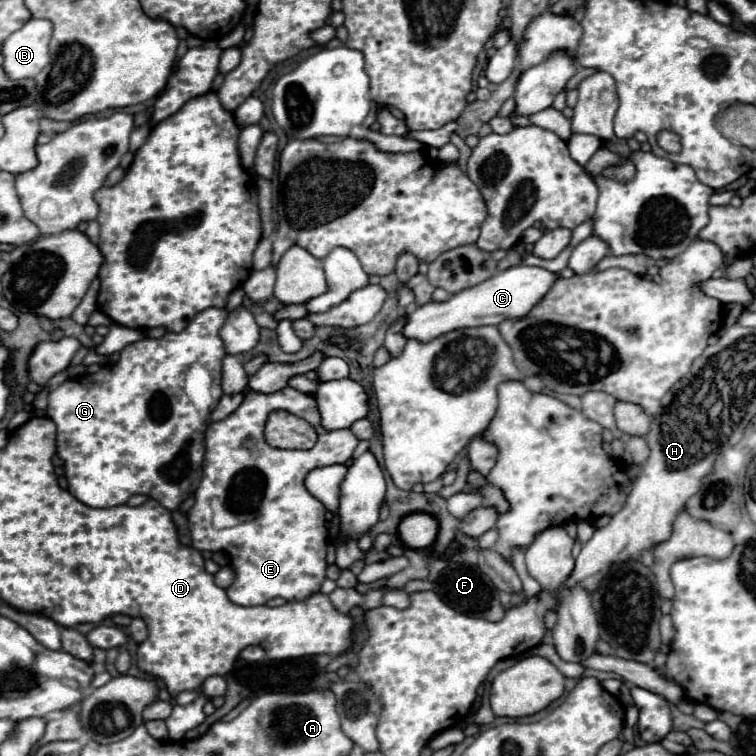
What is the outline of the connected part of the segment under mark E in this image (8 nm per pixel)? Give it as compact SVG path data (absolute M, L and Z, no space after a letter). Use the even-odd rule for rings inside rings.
M290 385L282 387L276 393L260 393L260 391L248 391L242 405L230 413L222 421L212 421L206 431L206 459L202 467L200 485L196 489L196 505L188 513L190 523L190 535L192 535L192 547L198 551L226 551L232 559L232 565L236 569L234 583L226 589L230 601L238 605L262 605L272 597L284 597L286 601L304 601L310 595L320 591L320 585L326 579L326 547L328 547L328 529L326 519L322 511L322 503L308 493L304 487L304 477L316 469L336 463L348 463L354 449L358 445L356 435L350 429L338 429L338 431L326 431L320 423L320 413L316 409L316 399L312 395L300 393L292 389ZM272 411L292 411L298 417L304 417L312 423L312 427L318 433L318 441L308 451L288 451L288 449L274 449L264 441L264 425ZM218 497L224 501L226 507L232 511L244 513L248 519L236 527L230 529L214 529L212 527L212 509L210 499Z

